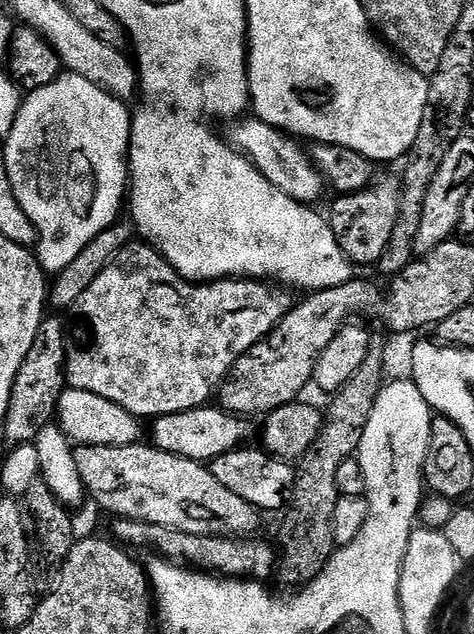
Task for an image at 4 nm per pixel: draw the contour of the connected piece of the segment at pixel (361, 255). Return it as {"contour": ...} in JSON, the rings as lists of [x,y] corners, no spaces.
{"contour":[[[396,176],[385,177],[382,181],[381,178],[374,180],[363,191],[346,193],[336,198],[337,202],[329,209],[328,223],[335,231],[339,247],[354,266],[376,266],[387,243],[391,243],[391,231],[395,231],[395,219],[399,219],[400,198],[401,183]]]}

